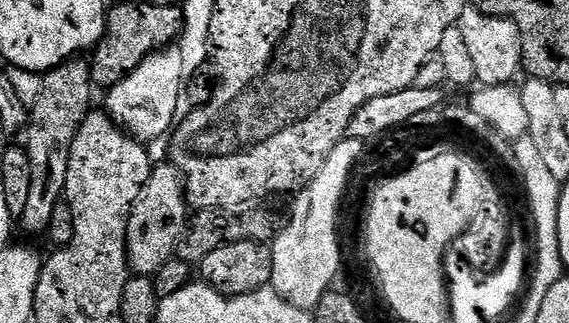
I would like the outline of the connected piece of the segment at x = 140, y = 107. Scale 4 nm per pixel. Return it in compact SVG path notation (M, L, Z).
M170 46L144 58L144 62L140 62L140 66L132 70L132 74L128 74L116 87L109 89L105 93L104 108L122 131L130 133L138 141L151 142L150 140L160 139L162 135L165 137L175 127L176 117L179 115L178 100L180 104L183 92L182 56L177 47Z

